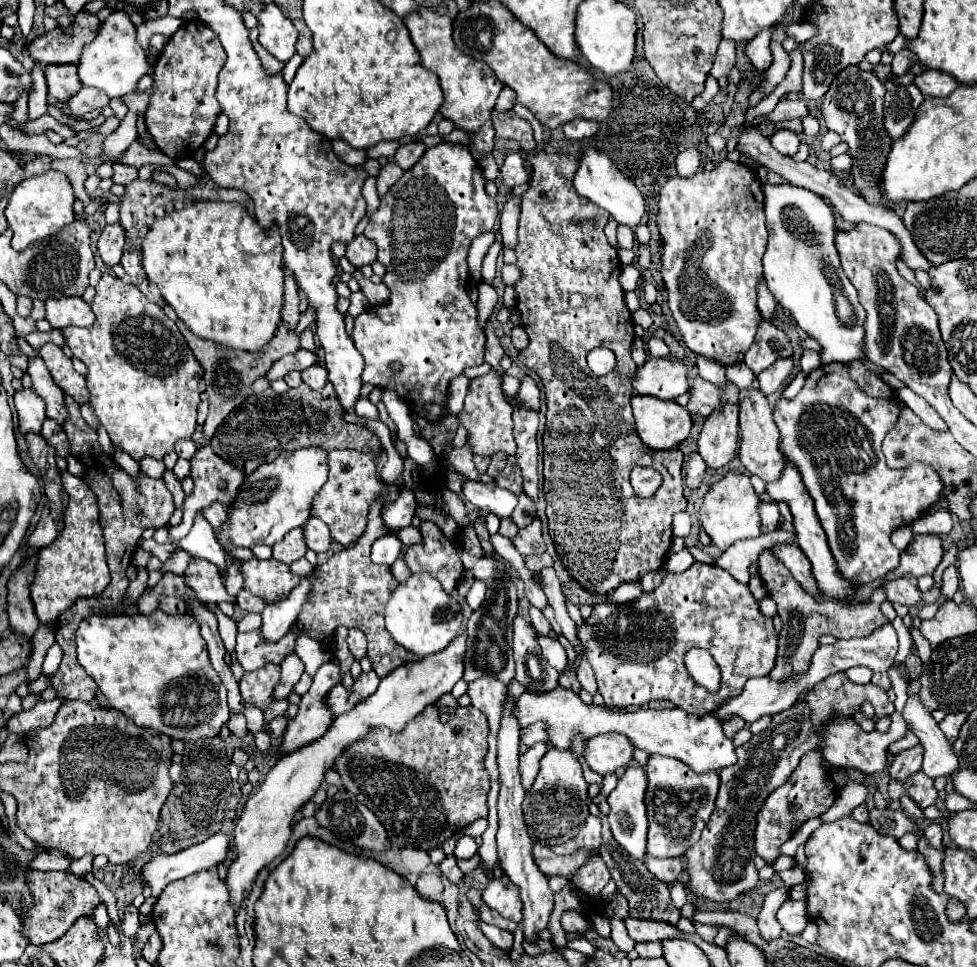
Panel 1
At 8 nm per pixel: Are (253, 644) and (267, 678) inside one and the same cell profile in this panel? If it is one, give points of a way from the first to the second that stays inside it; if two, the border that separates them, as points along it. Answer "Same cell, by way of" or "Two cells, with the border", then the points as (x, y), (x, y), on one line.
Two cells, with the border (245, 672), (257, 671), (258, 669), (265, 667), (269, 662), (280, 665)

